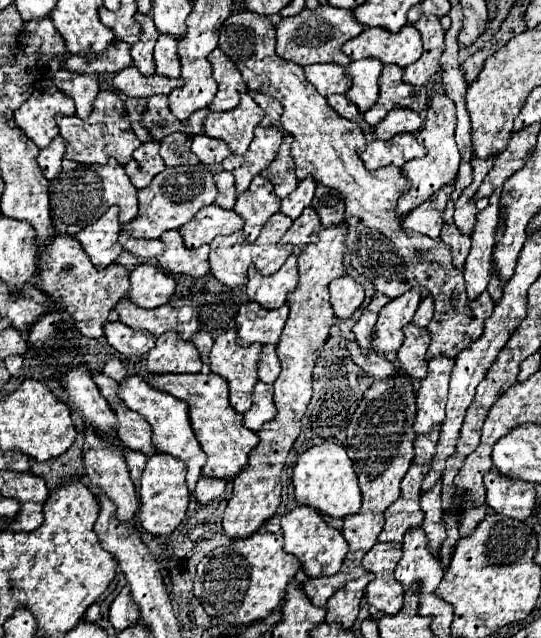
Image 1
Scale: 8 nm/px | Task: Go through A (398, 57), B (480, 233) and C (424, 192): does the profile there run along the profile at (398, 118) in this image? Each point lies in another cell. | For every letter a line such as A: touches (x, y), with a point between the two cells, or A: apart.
A: apart
B: apart
C: touches (422, 123)

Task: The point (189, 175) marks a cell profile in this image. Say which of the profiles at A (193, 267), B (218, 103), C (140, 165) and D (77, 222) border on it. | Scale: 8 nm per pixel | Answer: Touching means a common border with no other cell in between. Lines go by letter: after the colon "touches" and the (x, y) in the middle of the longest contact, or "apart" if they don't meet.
A: touches (166, 231)
B: apart
C: touches (152, 179)
D: touches (138, 209)

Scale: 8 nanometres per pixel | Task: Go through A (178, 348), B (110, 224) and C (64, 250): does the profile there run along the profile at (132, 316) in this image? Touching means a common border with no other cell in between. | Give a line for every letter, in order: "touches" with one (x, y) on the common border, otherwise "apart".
A: touches (177, 333)
B: apart
C: touches (118, 301)

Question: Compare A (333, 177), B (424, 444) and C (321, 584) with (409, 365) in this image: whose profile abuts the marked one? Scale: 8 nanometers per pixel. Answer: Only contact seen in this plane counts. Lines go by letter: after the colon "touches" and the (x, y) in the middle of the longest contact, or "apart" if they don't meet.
A: touches (429, 343)
B: apart
C: touches (407, 375)

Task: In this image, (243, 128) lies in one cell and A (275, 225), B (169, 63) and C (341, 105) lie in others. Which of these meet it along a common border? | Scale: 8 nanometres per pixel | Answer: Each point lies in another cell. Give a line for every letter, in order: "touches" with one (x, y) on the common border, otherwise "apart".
A: apart
B: apart
C: apart

